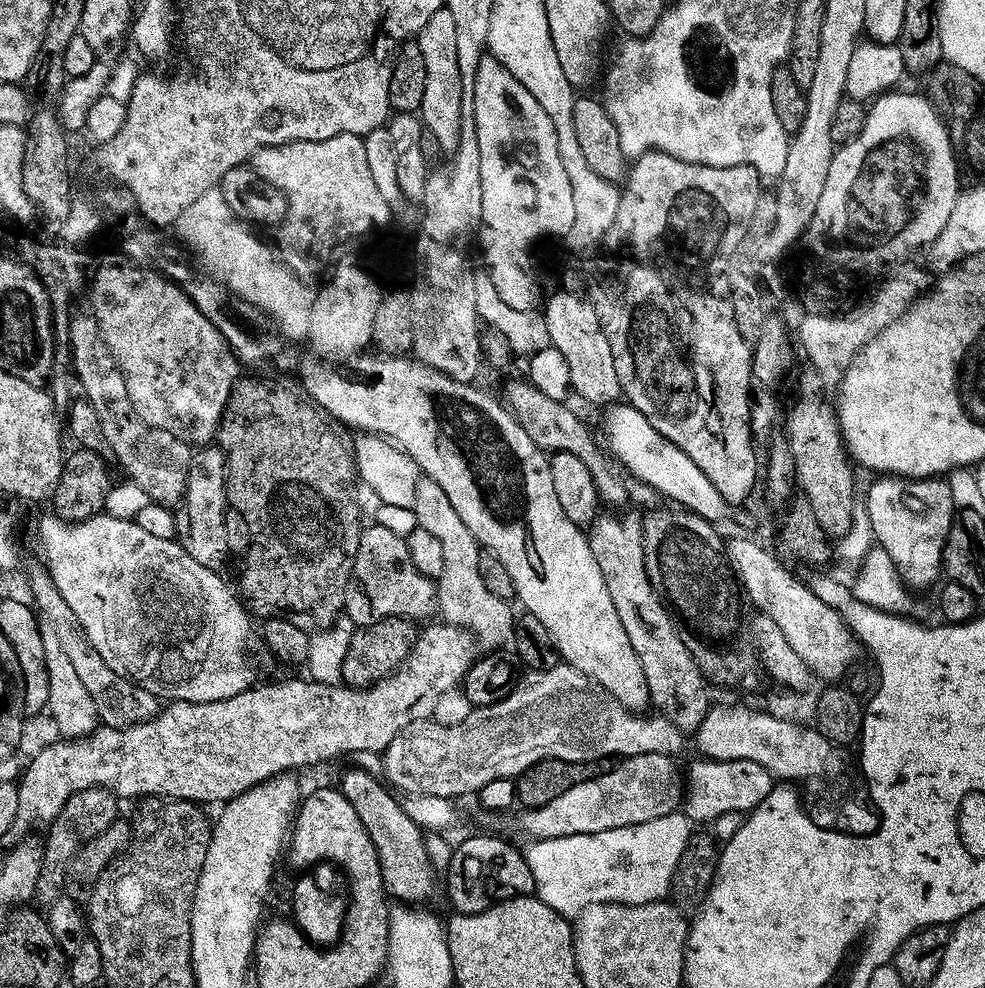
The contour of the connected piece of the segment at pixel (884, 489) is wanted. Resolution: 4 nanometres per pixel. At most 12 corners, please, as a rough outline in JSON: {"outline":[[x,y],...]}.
{"outline":[[947,479],[868,488],[875,543],[909,589],[942,576],[958,511]]}

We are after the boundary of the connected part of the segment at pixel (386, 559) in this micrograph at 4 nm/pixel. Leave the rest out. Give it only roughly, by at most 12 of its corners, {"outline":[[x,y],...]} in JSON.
{"outline":[[360,533],[346,593],[356,626],[427,621],[437,585],[405,537]]}

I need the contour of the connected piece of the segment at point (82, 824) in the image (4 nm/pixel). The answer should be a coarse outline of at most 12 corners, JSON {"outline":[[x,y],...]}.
{"outline":[[106,788],[74,794],[47,825],[35,899],[61,899],[84,844],[118,819]]}

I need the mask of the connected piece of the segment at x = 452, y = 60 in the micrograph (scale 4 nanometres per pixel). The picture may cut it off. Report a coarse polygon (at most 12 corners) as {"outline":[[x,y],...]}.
{"outline":[[445,6],[418,33],[426,58],[419,115],[445,153],[460,140],[454,18]]}

